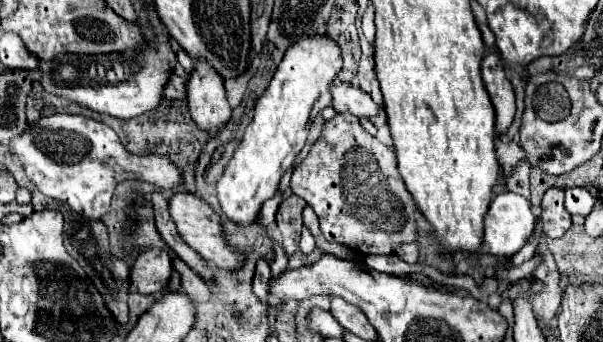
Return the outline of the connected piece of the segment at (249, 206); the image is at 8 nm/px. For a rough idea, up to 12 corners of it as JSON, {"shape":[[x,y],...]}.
{"shape":[[338,45],[286,51],[216,183],[244,229],[330,105]]}

